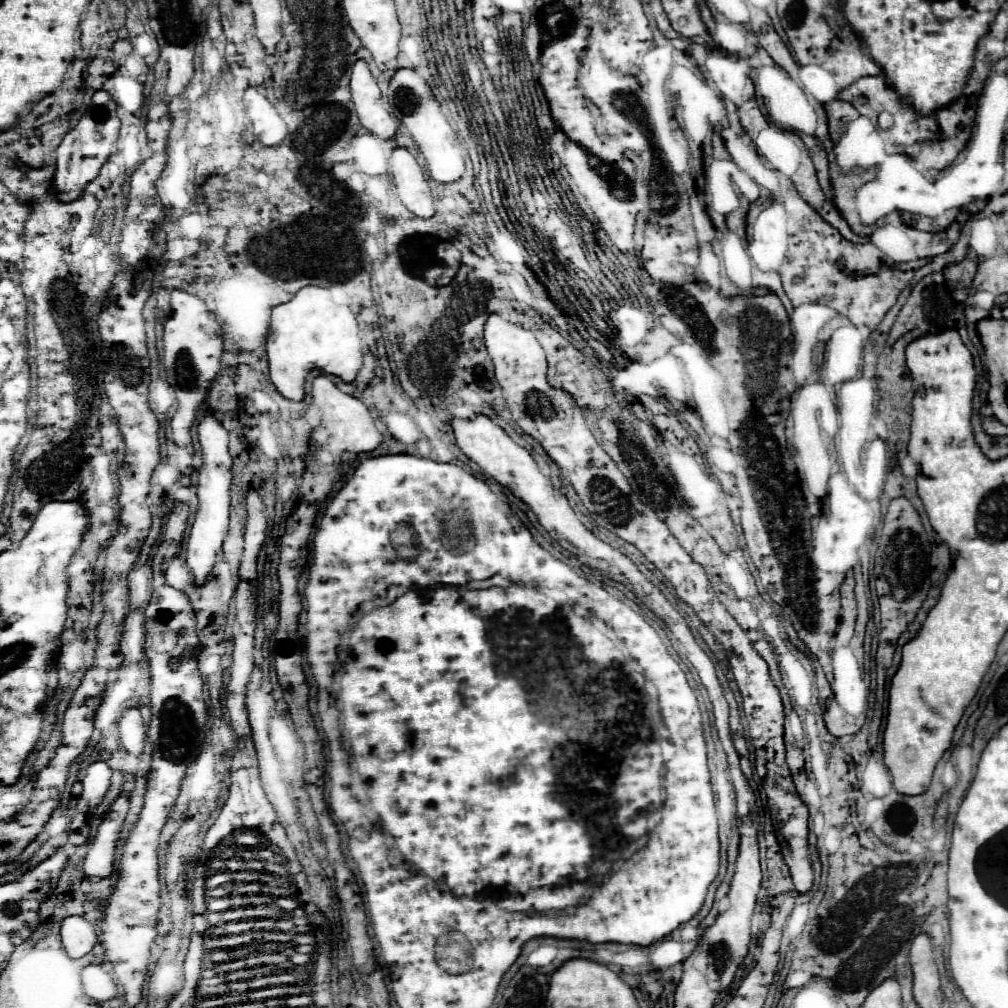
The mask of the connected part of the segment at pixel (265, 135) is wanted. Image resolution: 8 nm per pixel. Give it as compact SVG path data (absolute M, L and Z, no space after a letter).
M253 87L245 91L245 107L247 115L253 123L253 131L263 145L277 145L287 135L287 125L273 109L273 105Z

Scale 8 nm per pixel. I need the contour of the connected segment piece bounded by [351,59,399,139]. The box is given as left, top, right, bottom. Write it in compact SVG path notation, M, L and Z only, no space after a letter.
M359 59L353 65L351 75L351 99L361 125L381 139L395 135L399 121L393 115L389 103L381 97L377 79L371 75L367 63Z

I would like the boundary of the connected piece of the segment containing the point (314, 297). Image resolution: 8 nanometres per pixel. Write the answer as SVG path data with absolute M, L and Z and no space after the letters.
M307 285L303 287L291 301L273 307L271 315L271 331L267 335L267 359L269 359L269 377L277 391L291 401L303 401L305 397L305 379L311 369L323 369L345 383L355 381L361 363L363 363L363 345L359 335L359 325L353 311L347 305L339 305L331 291L325 287Z

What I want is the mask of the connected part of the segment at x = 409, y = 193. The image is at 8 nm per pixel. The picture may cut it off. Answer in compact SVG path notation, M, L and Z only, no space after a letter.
M397 147L391 157L391 173L403 205L417 217L429 219L435 213L429 181L417 159L403 147Z

